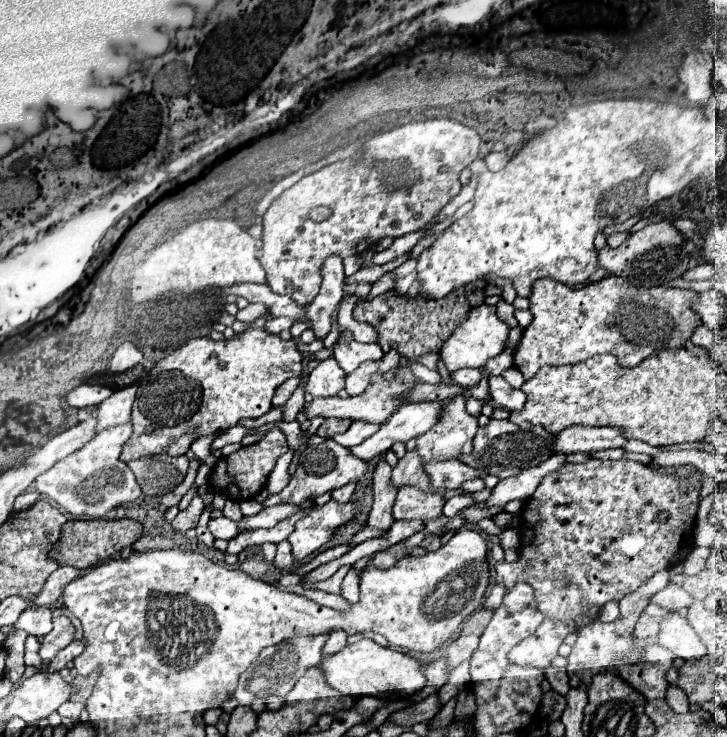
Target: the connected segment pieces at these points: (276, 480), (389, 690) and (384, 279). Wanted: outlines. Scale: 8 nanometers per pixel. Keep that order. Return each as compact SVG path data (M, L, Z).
M289 449L286 453L282 454L276 462L276 465L269 475L266 489L269 494L281 492L289 483L289 465L293 459L293 450Z
M360 640L356 644L348 644L344 650L328 656L320 662L320 668L326 676L326 682L338 690L340 694L348 694L354 698L374 696L374 698L408 698L420 692L426 686L426 678L422 674L422 666L408 654L396 652L388 646L380 646L374 640Z
M392 271L387 272L372 285L373 289L368 294L368 300L386 293L387 291L393 289L395 285L396 279L394 273Z

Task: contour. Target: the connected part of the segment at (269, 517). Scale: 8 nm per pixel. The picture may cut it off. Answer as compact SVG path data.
M306 502L302 506L294 506L294 504L280 504L280 506L272 506L272 508L262 508L258 514L254 516L244 516L240 522L238 522L238 528L240 532L244 530L252 530L252 528L272 528L274 524L278 524L280 520L284 520L286 516L292 516L296 514L300 508L304 506L310 506L314 502Z

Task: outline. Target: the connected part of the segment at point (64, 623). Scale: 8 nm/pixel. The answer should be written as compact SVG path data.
M68 616L54 618L54 628L44 636L44 644L40 646L40 658L50 662L62 648L66 648L74 640L74 626Z

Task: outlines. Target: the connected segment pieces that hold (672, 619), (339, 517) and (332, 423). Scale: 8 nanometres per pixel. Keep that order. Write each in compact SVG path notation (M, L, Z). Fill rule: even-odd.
M678 612L666 616L660 624L658 644L684 660L694 660L706 654L706 646L702 644L700 636L694 632L690 622Z
M330 500L324 506L318 506L312 514L296 522L296 530L290 534L292 544L292 556L294 558L306 558L318 548L322 548L334 532L356 518L362 504L350 500L348 504L340 504L336 500Z
M328 418L328 420L324 420L324 422L320 424L320 428L318 428L318 432L316 432L316 434L318 434L318 436L322 436L322 438L332 438L334 434L348 430L348 426L350 426L350 420Z

